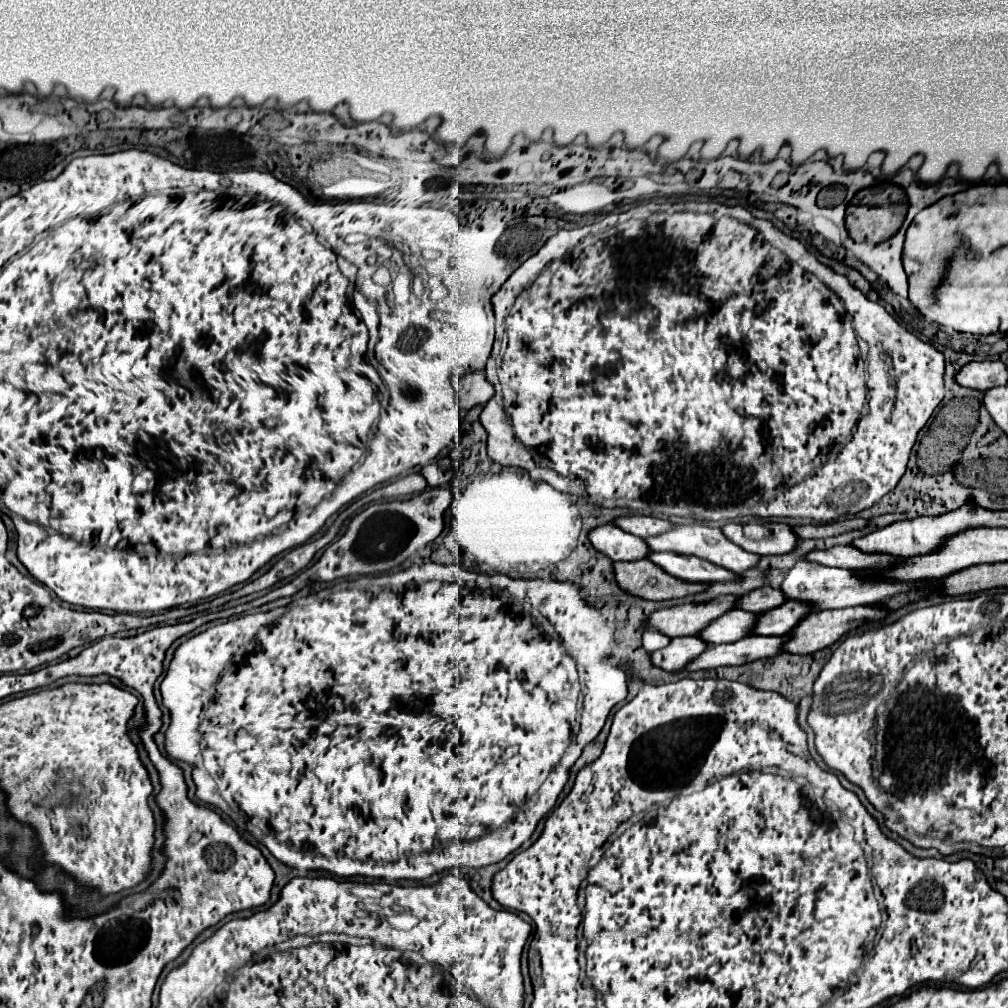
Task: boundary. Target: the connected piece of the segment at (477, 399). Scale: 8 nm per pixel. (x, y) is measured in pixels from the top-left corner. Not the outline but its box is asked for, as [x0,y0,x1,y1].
[460,370,494,410]

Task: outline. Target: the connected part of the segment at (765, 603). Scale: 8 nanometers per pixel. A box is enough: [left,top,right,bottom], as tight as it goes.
[740,586,786,614]

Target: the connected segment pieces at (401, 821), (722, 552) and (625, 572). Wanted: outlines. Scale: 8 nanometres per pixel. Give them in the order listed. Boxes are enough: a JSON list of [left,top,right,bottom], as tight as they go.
[[160,564,628,882],[646,524,760,574],[614,560,708,600]]

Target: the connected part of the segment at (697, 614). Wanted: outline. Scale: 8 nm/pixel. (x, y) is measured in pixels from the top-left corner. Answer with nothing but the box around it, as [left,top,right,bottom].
[648,596,738,636]

